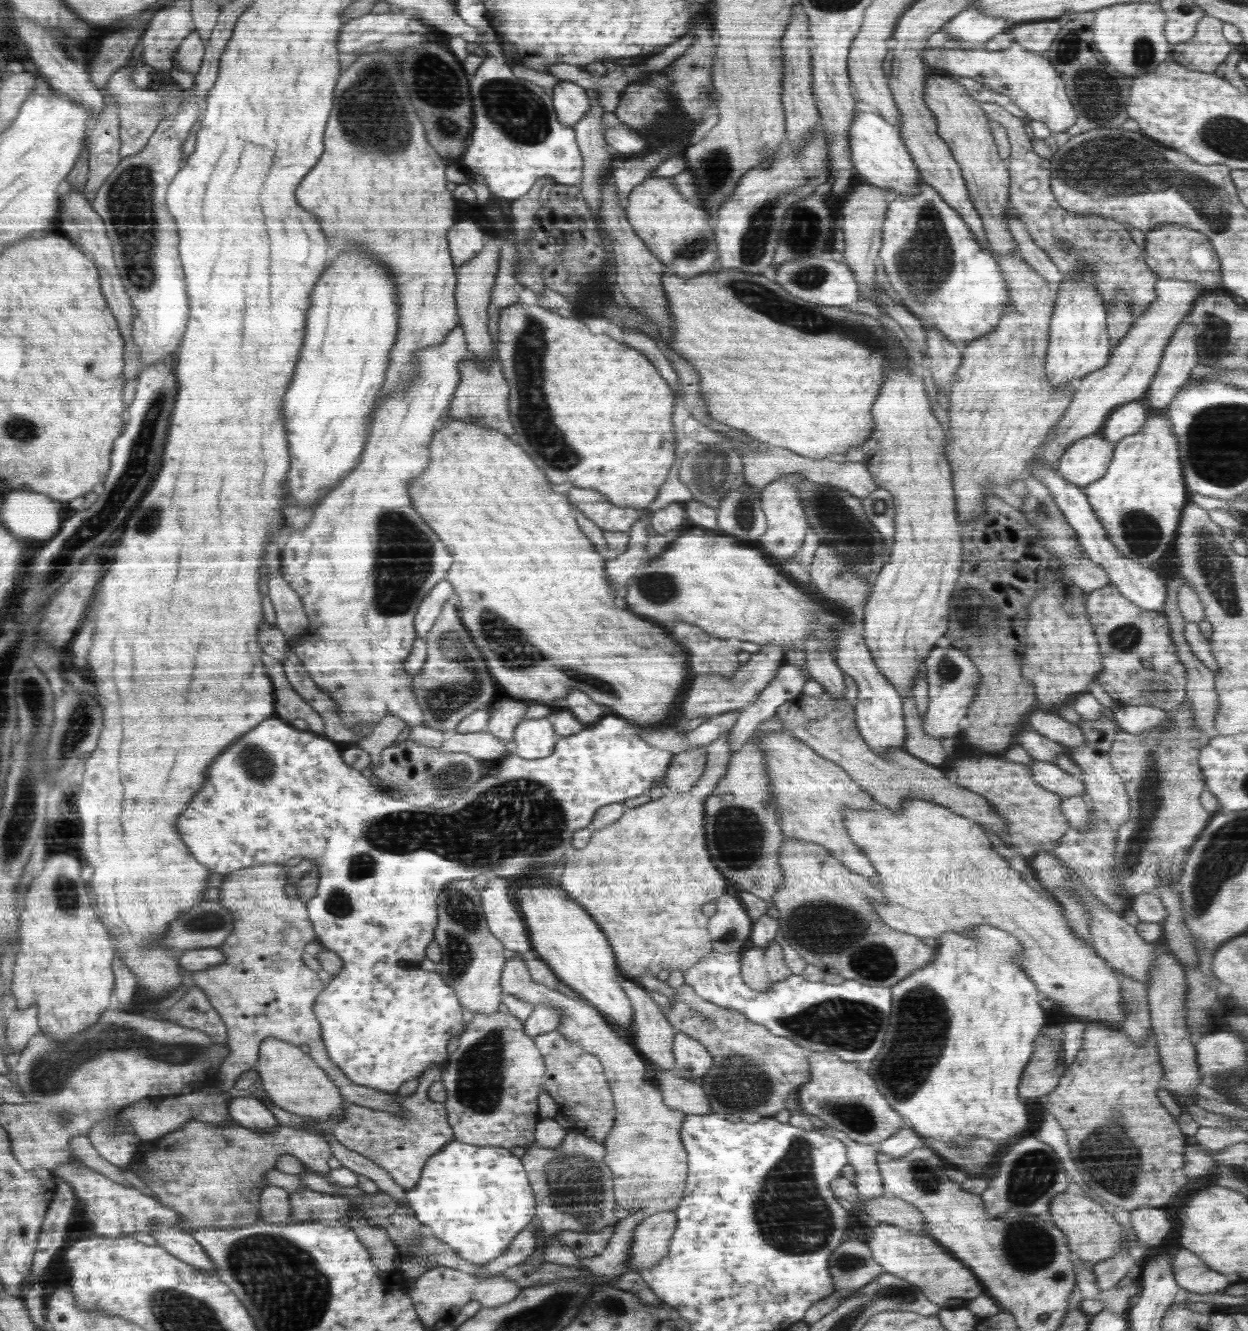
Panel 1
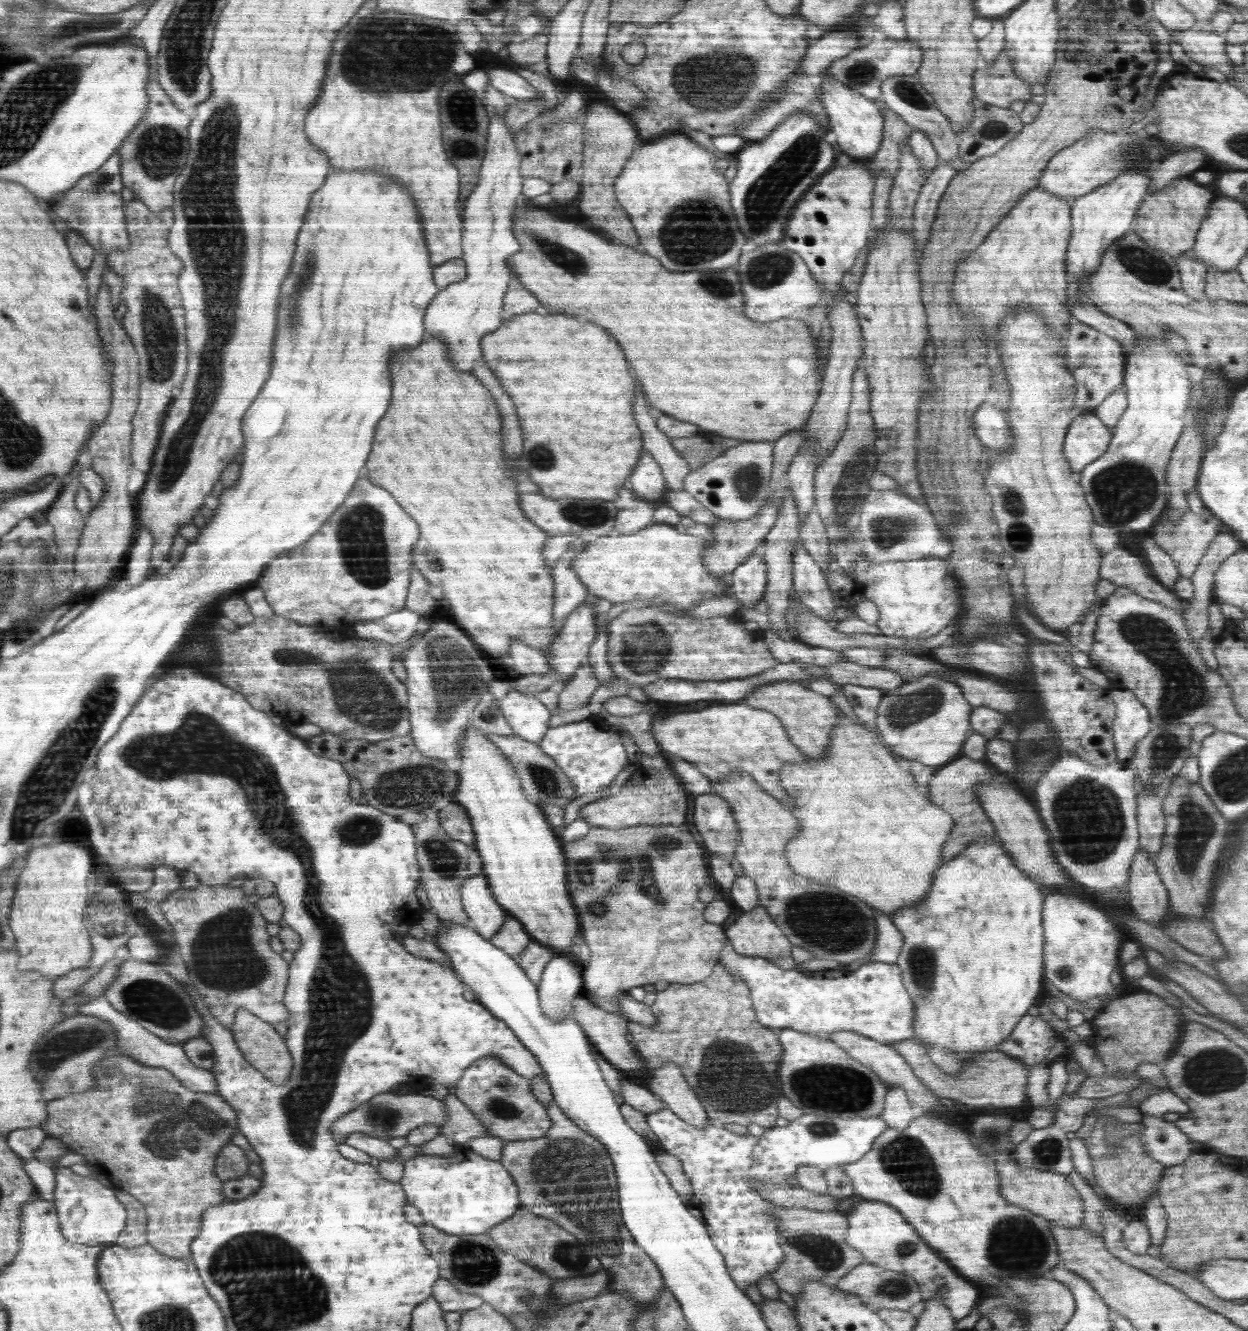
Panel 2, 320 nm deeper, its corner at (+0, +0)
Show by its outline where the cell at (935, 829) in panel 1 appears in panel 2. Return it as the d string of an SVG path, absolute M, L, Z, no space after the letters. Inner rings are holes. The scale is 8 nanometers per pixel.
M844 713L837 718L837 725L834 725L833 729L832 744L830 744L829 753L826 753L825 757L810 757L809 765L786 764L780 772L781 782L786 782L786 788L784 789L790 790L790 794L794 794L794 802L798 802L798 806L794 806L792 810L798 814L798 820L802 822L802 834L798 834L798 838L794 838L794 842L790 842L790 850L786 850L786 857L793 870L798 874L806 878L812 878L822 884L836 886L842 892L848 892L848 894L867 902L878 911L891 916L898 909L910 908L928 897L929 890L932 889L930 882L936 880L936 878L932 878L932 876L936 876L934 870L938 870L947 862L944 859L944 844L948 841L949 834L952 833L954 826L956 826L956 819L944 807L938 806L934 802L928 802L924 794L916 792L916 779L908 769L900 765L898 759L892 755L875 732L866 730L866 727L854 723ZM814 830L846 830L846 832L814 832Z

